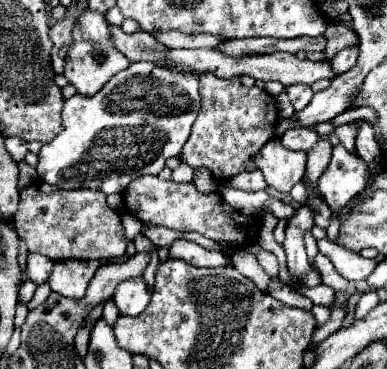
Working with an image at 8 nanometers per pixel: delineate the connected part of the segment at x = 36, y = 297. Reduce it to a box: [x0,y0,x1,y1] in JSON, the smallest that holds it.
[27,284,51,310]

